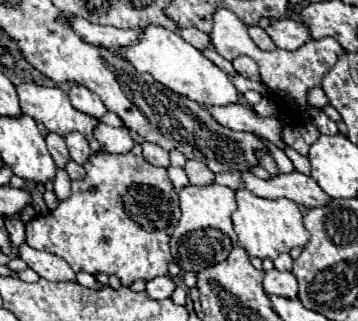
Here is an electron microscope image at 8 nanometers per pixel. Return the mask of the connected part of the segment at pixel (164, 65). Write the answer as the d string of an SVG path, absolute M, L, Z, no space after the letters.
M147 25L139 33L139 41L135 45L127 45L119 49L119 57L131 63L139 73L153 75L155 81L165 85L167 89L185 95L199 105L231 105L239 101L239 91L229 81L227 73L221 71L213 61L209 61L203 51L195 49L177 31L163 29L159 25Z

